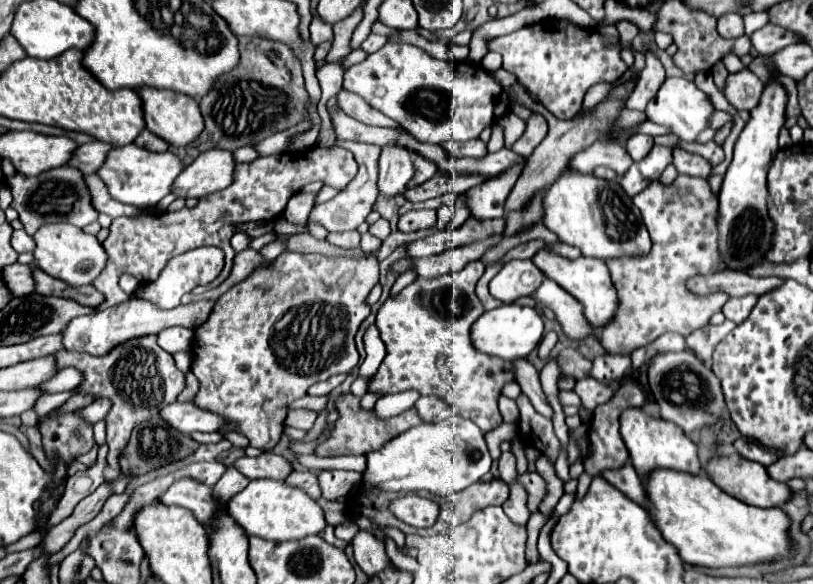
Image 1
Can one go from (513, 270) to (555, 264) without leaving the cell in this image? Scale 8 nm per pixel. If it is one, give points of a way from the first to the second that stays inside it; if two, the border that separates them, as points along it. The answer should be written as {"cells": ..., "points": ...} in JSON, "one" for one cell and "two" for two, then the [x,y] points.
{"cells":"two","points":[[532,260],[534,265],[547,278]]}

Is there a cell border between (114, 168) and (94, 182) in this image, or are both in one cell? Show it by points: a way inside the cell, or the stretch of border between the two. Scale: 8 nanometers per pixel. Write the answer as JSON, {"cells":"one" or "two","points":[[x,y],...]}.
{"cells":"two","points":[[97,173],[104,180],[109,194],[114,199],[145,210],[152,210],[155,206],[159,205]]}

